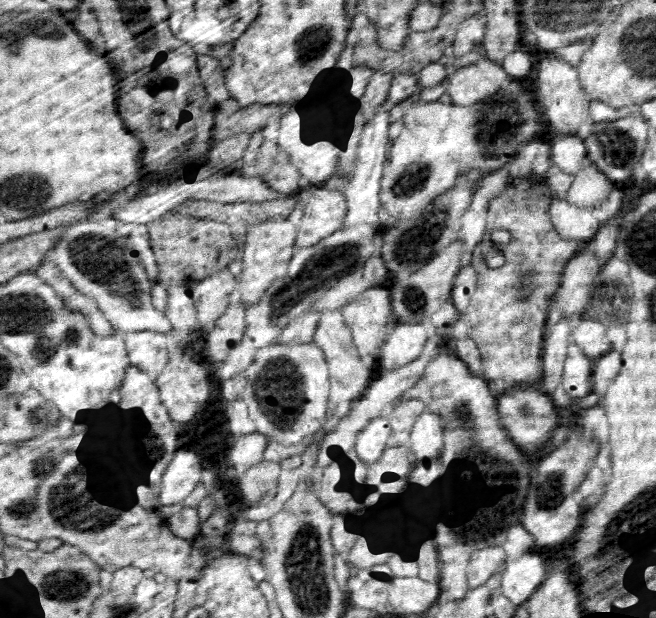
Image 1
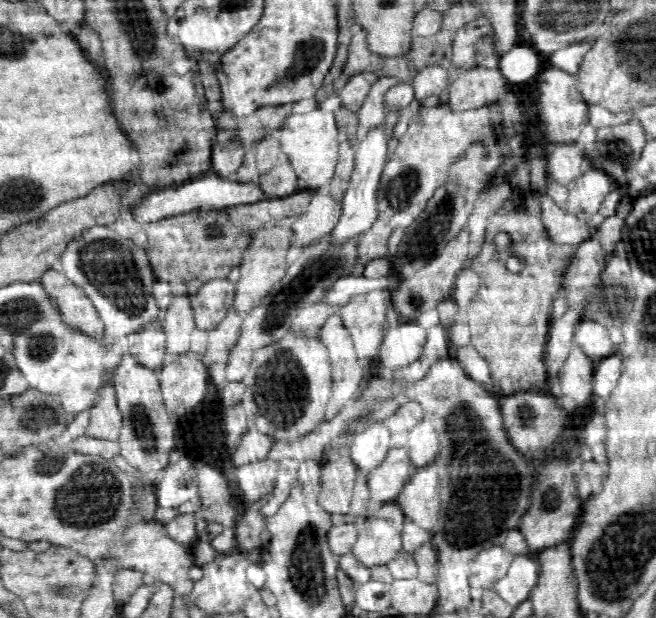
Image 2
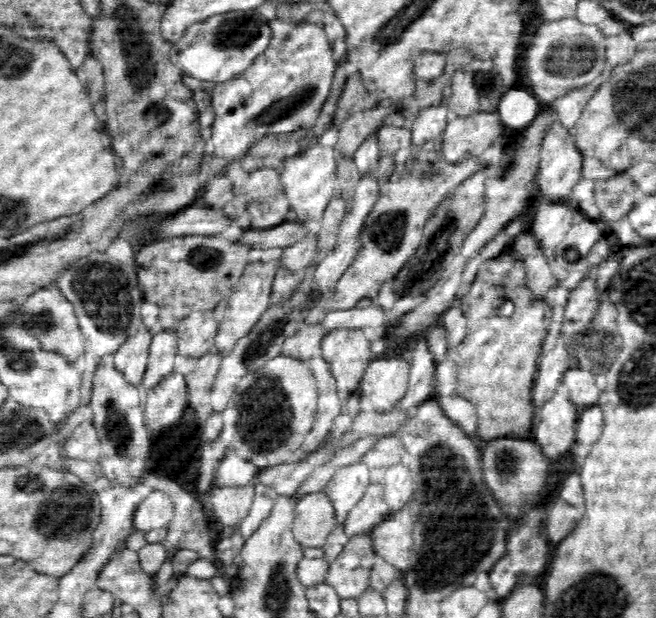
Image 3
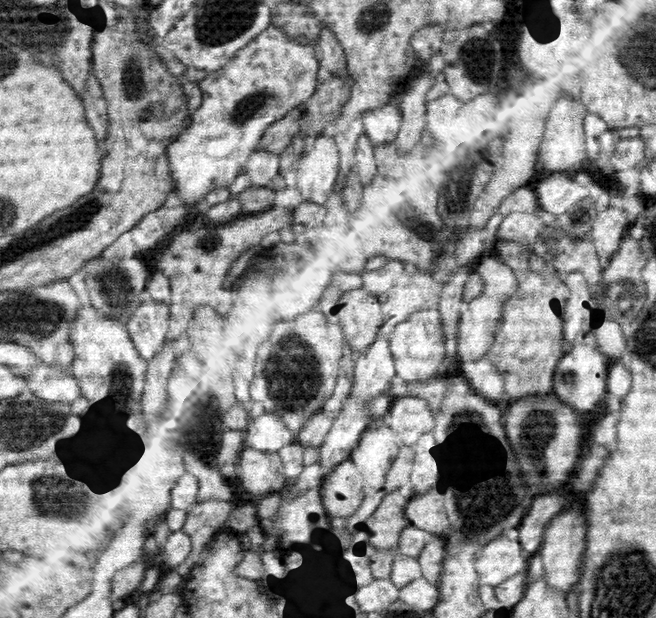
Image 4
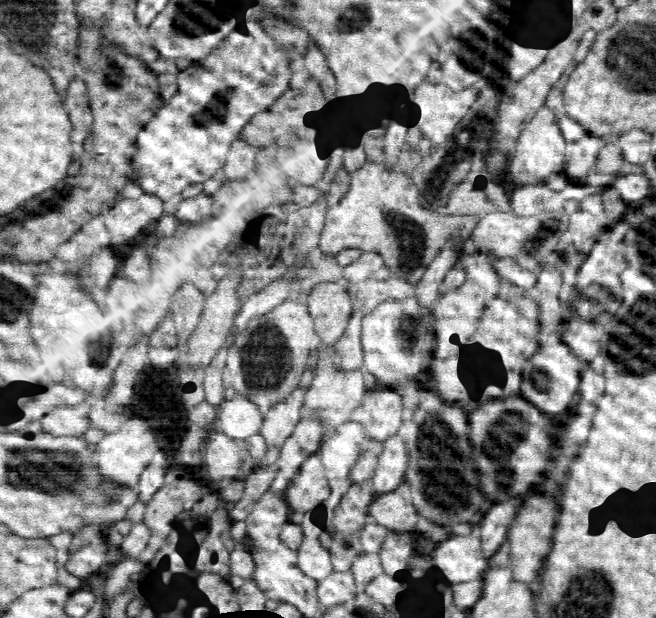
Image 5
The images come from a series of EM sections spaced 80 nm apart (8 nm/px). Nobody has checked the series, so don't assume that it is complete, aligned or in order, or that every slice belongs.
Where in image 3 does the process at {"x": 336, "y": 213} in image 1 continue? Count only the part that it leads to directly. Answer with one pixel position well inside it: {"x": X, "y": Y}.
{"x": 300, "y": 256}

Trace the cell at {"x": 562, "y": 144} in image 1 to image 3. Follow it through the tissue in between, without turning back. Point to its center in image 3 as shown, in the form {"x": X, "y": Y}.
{"x": 551, "y": 221}

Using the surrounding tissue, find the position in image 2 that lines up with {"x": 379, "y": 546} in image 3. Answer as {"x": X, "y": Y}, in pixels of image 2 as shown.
{"x": 405, "y": 511}

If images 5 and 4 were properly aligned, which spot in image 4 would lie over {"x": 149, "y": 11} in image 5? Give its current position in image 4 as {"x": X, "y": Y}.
{"x": 166, "y": 26}

